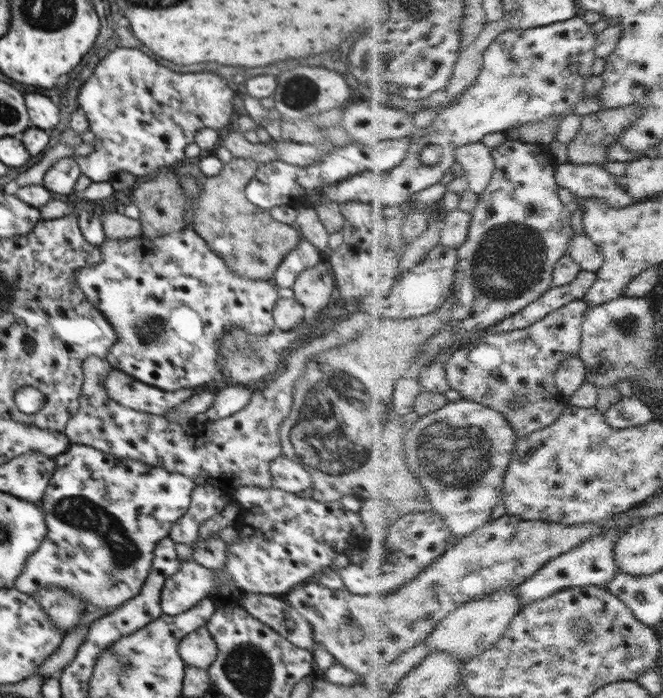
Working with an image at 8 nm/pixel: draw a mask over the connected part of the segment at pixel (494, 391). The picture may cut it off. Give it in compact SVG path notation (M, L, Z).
M578 299L528 328L502 332L502 334L486 331L465 351L457 351L449 357L445 368L451 385L466 399L486 404L502 412L510 420L519 437L526 438L544 428L552 427L570 406L570 398L566 397L557 386L557 373L564 360L580 355L583 347L585 318L590 307L588 300Z

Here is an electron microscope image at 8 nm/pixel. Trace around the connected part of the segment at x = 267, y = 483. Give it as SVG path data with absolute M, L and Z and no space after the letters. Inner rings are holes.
M85 358L79 409L63 432L72 444L91 446L118 458L182 473L192 477L196 486L206 487L206 480L210 479L219 486L219 491L229 496L242 487L272 488L270 463L282 456L279 426L288 417L293 405L293 392L276 392L277 373L268 380L272 384L272 398L268 396L266 386L262 385L252 394L250 403L233 416L201 425L179 426L166 417L138 412L110 399L104 391L103 380L111 370L111 365L103 358Z

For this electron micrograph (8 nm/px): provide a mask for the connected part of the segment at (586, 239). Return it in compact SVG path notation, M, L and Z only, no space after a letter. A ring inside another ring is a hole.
M586 231L578 232L570 241L569 252L582 265L584 271L599 272L605 265L605 251Z

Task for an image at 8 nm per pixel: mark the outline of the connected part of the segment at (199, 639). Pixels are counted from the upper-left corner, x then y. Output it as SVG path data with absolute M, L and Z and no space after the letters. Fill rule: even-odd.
M202 626L187 635L178 645L178 654L184 660L186 667L207 669L217 656L217 646L208 633L208 628Z

